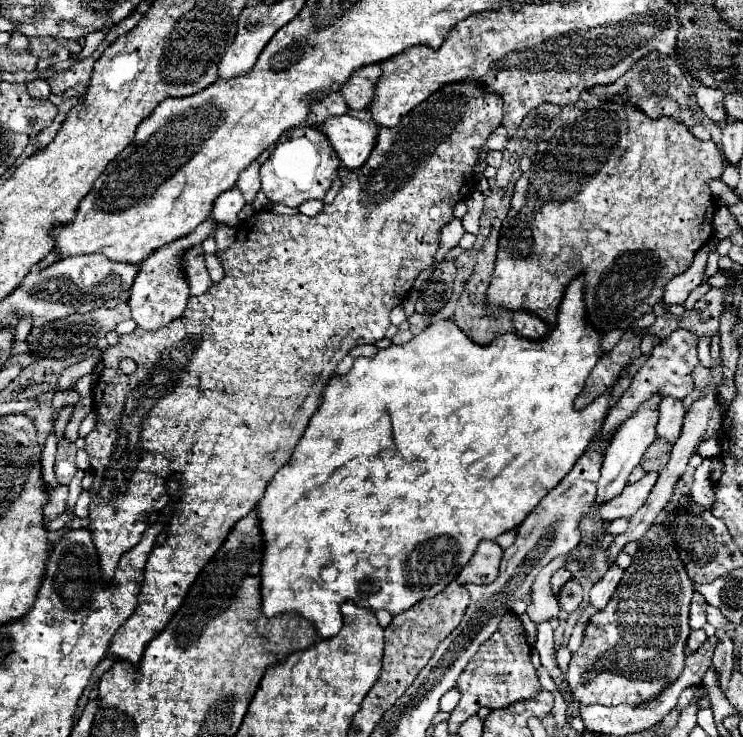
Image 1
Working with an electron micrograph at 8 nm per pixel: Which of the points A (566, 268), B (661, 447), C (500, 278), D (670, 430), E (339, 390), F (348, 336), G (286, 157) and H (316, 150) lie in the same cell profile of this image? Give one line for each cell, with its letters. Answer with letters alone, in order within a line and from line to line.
A C
B
D
E
F
G H

